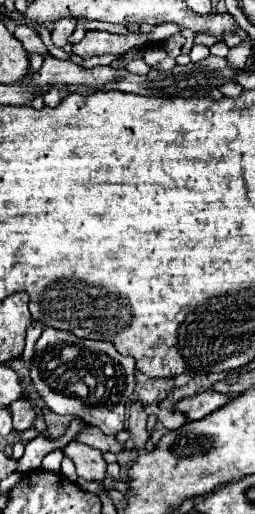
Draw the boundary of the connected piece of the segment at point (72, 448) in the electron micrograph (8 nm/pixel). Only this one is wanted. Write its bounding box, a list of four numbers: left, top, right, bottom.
[62,441,106,481]

